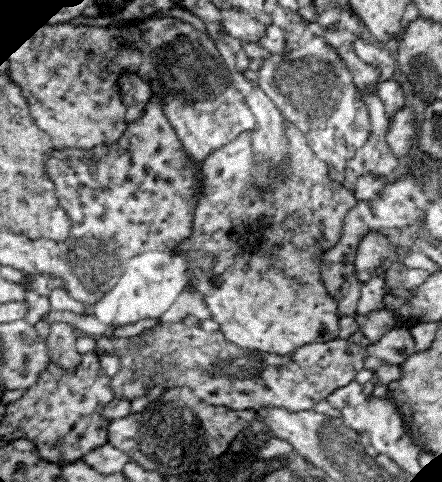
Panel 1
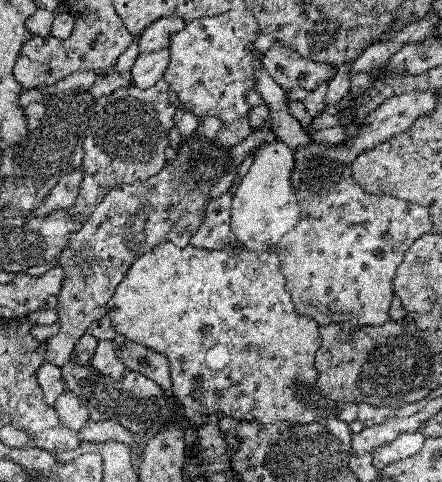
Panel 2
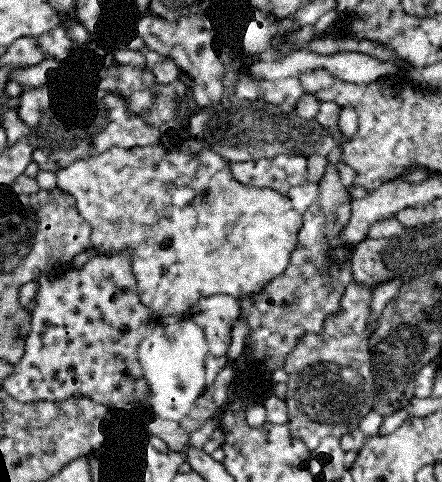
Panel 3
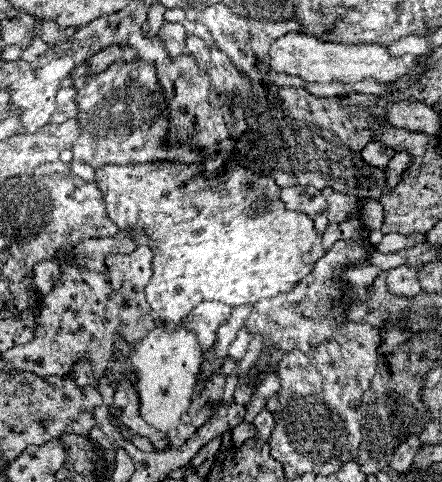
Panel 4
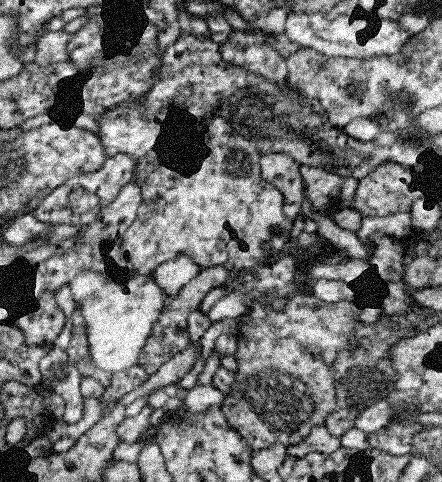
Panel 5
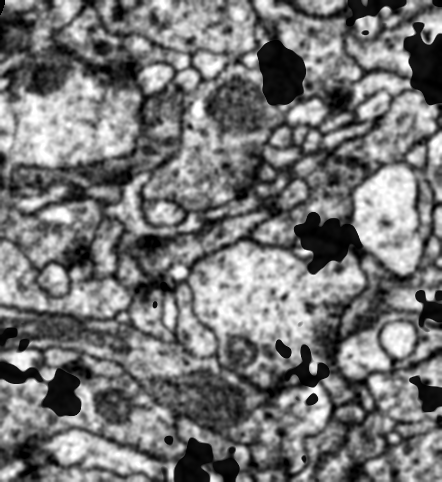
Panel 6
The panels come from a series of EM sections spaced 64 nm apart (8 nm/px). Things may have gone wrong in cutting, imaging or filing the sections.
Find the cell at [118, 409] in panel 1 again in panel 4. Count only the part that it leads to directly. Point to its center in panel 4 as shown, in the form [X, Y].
[265, 420]

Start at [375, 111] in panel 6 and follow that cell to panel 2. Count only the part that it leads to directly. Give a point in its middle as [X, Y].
[290, 71]

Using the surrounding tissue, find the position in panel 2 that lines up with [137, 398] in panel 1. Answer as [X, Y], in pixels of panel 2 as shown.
[178, 128]

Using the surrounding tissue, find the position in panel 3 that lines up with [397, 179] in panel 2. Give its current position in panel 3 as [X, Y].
[57, 418]

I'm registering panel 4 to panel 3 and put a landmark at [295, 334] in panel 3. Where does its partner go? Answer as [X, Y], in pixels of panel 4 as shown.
[290, 357]

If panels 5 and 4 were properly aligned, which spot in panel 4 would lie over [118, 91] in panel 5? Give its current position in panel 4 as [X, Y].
[123, 150]

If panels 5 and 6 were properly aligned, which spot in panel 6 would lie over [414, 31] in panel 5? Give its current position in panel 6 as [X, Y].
[48, 450]

